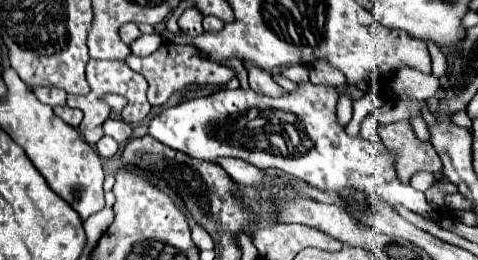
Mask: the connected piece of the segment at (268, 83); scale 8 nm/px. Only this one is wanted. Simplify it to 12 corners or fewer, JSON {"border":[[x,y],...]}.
{"border":[[247,66],[249,86],[261,94],[285,94],[259,66]]}

